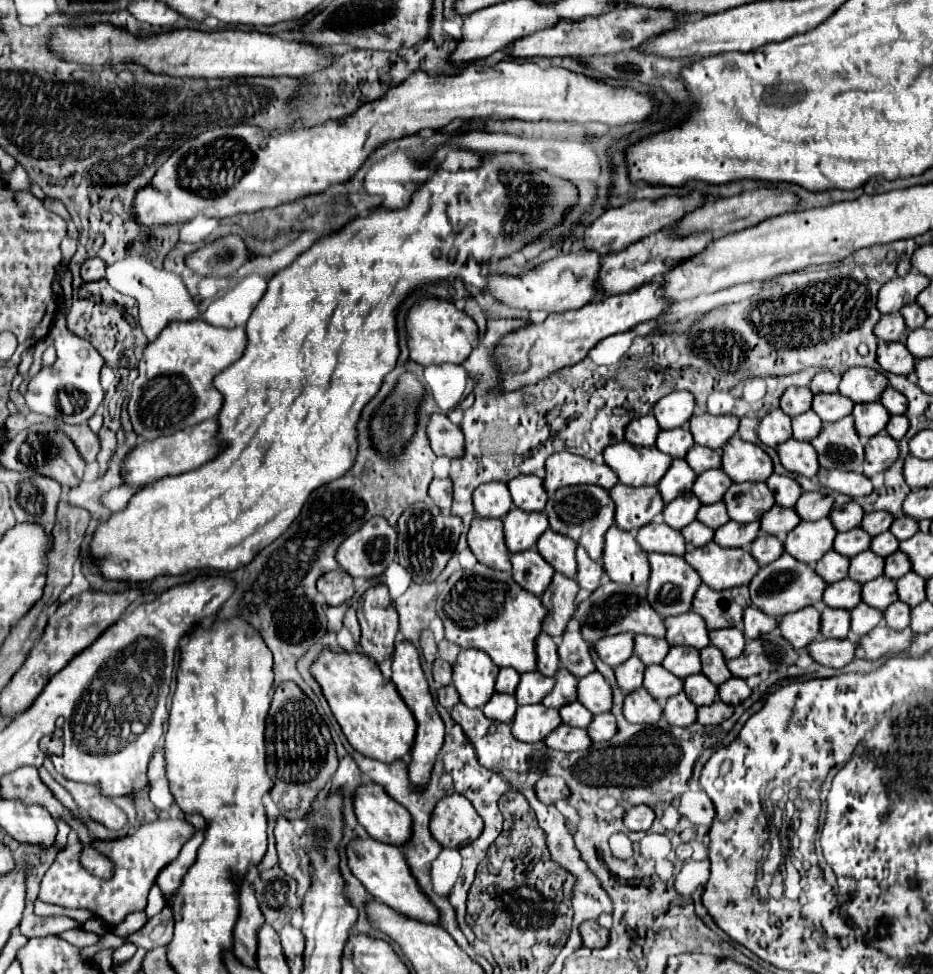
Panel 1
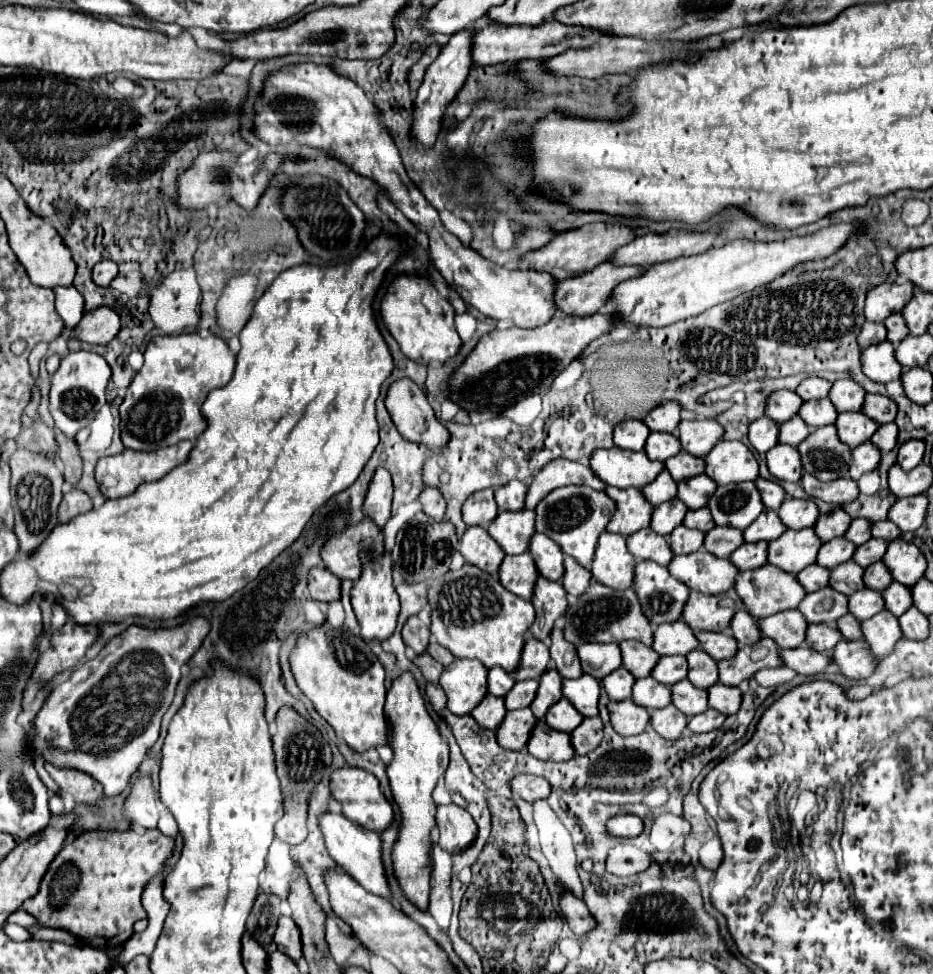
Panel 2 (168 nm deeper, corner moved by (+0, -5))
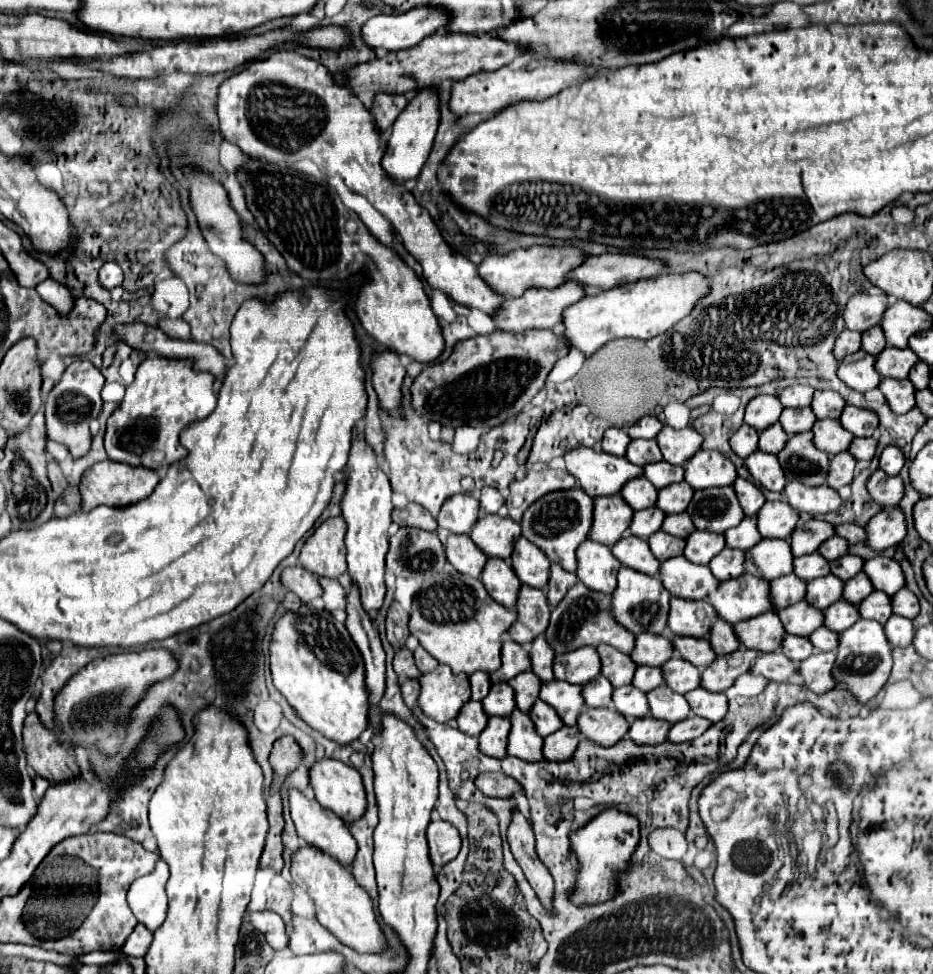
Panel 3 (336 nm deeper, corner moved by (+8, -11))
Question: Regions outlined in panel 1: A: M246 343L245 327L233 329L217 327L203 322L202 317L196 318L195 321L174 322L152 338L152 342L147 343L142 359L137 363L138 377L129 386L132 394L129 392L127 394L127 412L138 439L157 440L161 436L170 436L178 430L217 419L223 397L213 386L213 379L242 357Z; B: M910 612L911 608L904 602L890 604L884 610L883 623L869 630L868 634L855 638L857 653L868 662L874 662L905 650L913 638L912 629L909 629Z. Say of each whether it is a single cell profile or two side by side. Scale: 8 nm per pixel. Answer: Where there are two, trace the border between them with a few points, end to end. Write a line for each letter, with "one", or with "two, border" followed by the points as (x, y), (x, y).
A: one
B: two, border (883, 623), (891, 629), (900, 630), (905, 627), (908, 628)

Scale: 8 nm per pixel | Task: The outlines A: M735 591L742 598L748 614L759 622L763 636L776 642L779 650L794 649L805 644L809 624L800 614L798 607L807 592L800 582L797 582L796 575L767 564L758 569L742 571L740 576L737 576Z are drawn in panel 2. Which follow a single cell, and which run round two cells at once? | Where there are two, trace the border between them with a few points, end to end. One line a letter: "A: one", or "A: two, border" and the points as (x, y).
A: two, border (797, 610), (795, 608), (781, 610), (766, 616), (759, 622)

